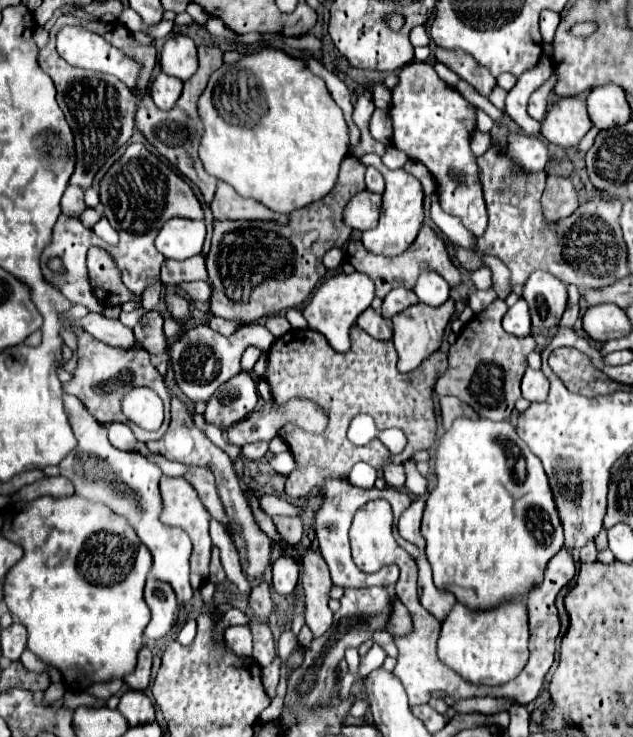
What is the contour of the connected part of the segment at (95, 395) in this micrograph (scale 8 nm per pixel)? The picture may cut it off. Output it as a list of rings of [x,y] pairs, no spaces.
[[[73,327],[73,333],[77,335],[77,367],[73,371],[73,377],[71,381],[63,383],[63,389],[75,397],[79,397],[89,413],[99,421],[99,423],[117,423],[121,421],[121,399],[123,395],[135,387],[135,385],[145,385],[145,387],[151,387],[153,391],[159,393],[159,397],[163,399],[165,403],[165,421],[163,421],[163,427],[157,431],[157,433],[151,433],[151,431],[143,431],[143,429],[133,429],[135,437],[143,443],[147,441],[155,441],[159,439],[165,431],[167,431],[167,425],[169,425],[169,391],[167,391],[167,385],[163,381],[163,377],[159,375],[159,371],[151,365],[149,361],[149,353],[147,351],[141,351],[141,349],[131,349],[131,351],[123,351],[119,347],[111,347],[111,345],[105,345],[101,341],[97,341],[93,335],[87,335],[87,331],[83,331],[81,327]]]

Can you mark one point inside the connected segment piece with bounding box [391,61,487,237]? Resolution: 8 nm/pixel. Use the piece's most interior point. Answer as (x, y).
(432, 123)

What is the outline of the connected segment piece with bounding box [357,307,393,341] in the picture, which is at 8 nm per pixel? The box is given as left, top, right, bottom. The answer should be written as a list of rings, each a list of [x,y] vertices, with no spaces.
[[[371,307],[359,315],[357,325],[359,325],[363,331],[367,331],[371,337],[379,339],[379,341],[389,341],[389,339],[393,337],[391,325],[389,325],[377,311],[373,311]]]

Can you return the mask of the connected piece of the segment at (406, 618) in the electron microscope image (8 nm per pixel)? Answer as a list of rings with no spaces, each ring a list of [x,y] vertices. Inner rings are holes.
[[[396,596],[392,598],[391,619],[387,623],[387,631],[391,635],[407,635],[411,631],[411,615],[407,608],[397,599]]]

